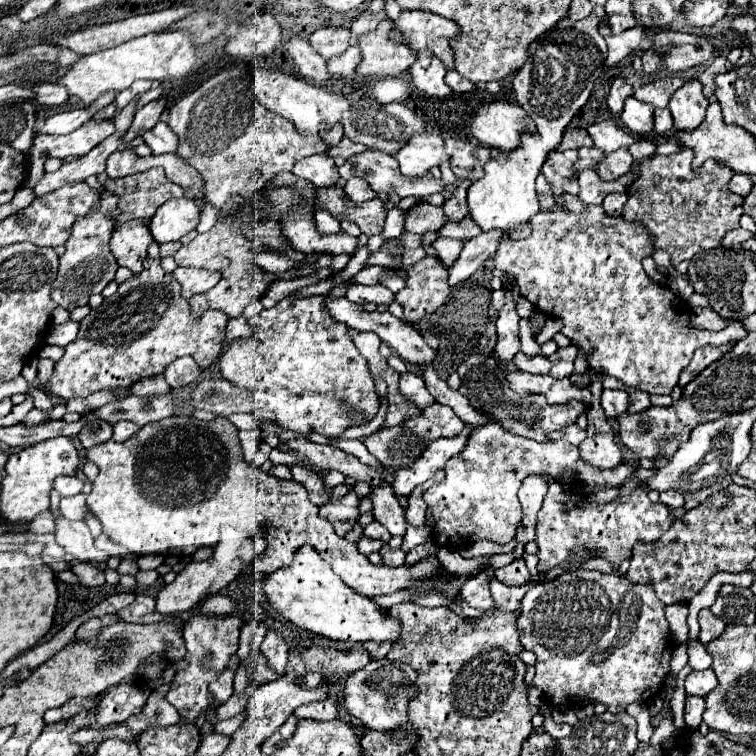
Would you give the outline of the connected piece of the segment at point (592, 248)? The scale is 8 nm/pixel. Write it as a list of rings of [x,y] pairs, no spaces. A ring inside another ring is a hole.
[[[542,173],[536,179],[536,192],[540,210],[530,219],[532,234],[522,242],[510,238],[501,240],[494,256],[494,266],[514,274],[522,296],[528,298],[540,312],[562,320],[564,326],[560,332],[568,336],[574,346],[584,350],[586,362],[592,370],[614,376],[624,386],[634,386],[648,394],[670,394],[678,384],[682,368],[686,368],[692,360],[694,350],[702,346],[740,342],[748,336],[740,320],[728,320],[726,328],[720,332],[696,328],[690,322],[690,310],[686,310],[686,304],[676,298],[668,286],[654,284],[646,276],[642,258],[652,256],[654,238],[644,224],[628,222],[622,216],[610,218],[604,214],[602,206],[588,206],[588,210],[583,210],[586,205],[580,202],[578,196],[568,193],[564,195],[564,204],[558,204],[550,183]]]

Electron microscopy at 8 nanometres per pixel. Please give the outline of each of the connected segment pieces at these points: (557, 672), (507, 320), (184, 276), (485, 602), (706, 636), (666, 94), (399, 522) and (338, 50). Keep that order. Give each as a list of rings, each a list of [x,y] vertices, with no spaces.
[[[574,572],[574,574],[562,574],[556,580],[550,582],[542,582],[536,584],[532,590],[526,592],[526,596],[522,598],[522,612],[520,612],[520,624],[518,624],[518,632],[520,632],[520,642],[526,650],[532,650],[536,654],[536,676],[534,676],[534,686],[540,688],[546,696],[550,696],[554,700],[554,706],[560,704],[576,704],[576,702],[592,702],[592,704],[604,704],[608,708],[608,712],[616,714],[616,712],[626,712],[626,706],[632,702],[644,702],[650,696],[654,698],[662,688],[668,670],[670,670],[670,660],[672,660],[672,652],[674,652],[674,640],[670,636],[670,626],[668,620],[664,616],[664,604],[656,598],[656,594],[652,592],[652,586],[640,586],[640,584],[632,584],[630,580],[626,580],[624,576],[618,574],[602,574],[602,572]]]
[[[510,284],[502,286],[506,290],[506,304],[500,310],[500,318],[496,322],[496,330],[498,330],[498,344],[494,348],[494,354],[498,360],[502,362],[512,362],[516,352],[520,350],[520,336],[518,336],[518,322],[520,316],[514,310],[514,302],[510,298]]]
[[[176,268],[172,276],[182,284],[182,298],[190,298],[194,294],[210,290],[222,274],[218,270],[206,270],[206,268]]]
[[[484,568],[476,576],[468,578],[466,584],[460,588],[462,600],[482,612],[490,610],[494,606],[494,598],[490,594],[490,580],[492,578],[494,578],[494,568]]]
[[[708,608],[700,610],[698,622],[700,622],[698,640],[700,640],[702,644],[710,644],[710,642],[716,640],[716,638],[724,632],[724,628],[726,628],[726,624],[724,624],[720,618],[716,618]]]
[[[670,76],[670,78],[662,78],[662,80],[656,80],[656,82],[648,82],[644,84],[642,88],[638,88],[634,92],[634,96],[640,100],[640,102],[648,102],[648,104],[654,104],[656,108],[666,108],[672,94],[684,84],[684,80],[680,76]]]
[[[384,482],[384,484],[376,486],[376,488],[372,488],[370,498],[372,498],[376,520],[384,528],[388,528],[388,532],[392,536],[404,536],[406,528],[408,528],[408,522],[404,518],[404,510],[402,510],[398,498],[392,492],[392,486]]]
[[[320,28],[308,38],[308,42],[324,60],[330,60],[334,56],[340,56],[350,46],[350,30],[348,28]]]

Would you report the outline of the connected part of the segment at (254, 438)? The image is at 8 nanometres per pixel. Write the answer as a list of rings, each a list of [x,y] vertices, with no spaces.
[[[254,428],[254,430],[240,430],[240,442],[242,442],[242,450],[244,450],[244,458],[248,462],[254,460],[256,452],[258,452],[258,442],[260,442],[260,434],[262,430],[260,428]]]

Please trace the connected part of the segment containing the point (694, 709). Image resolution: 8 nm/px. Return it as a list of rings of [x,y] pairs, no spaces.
[[[691,696],[686,699],[684,708],[684,720],[689,728],[698,729],[702,722],[705,710],[705,699],[703,697]]]

